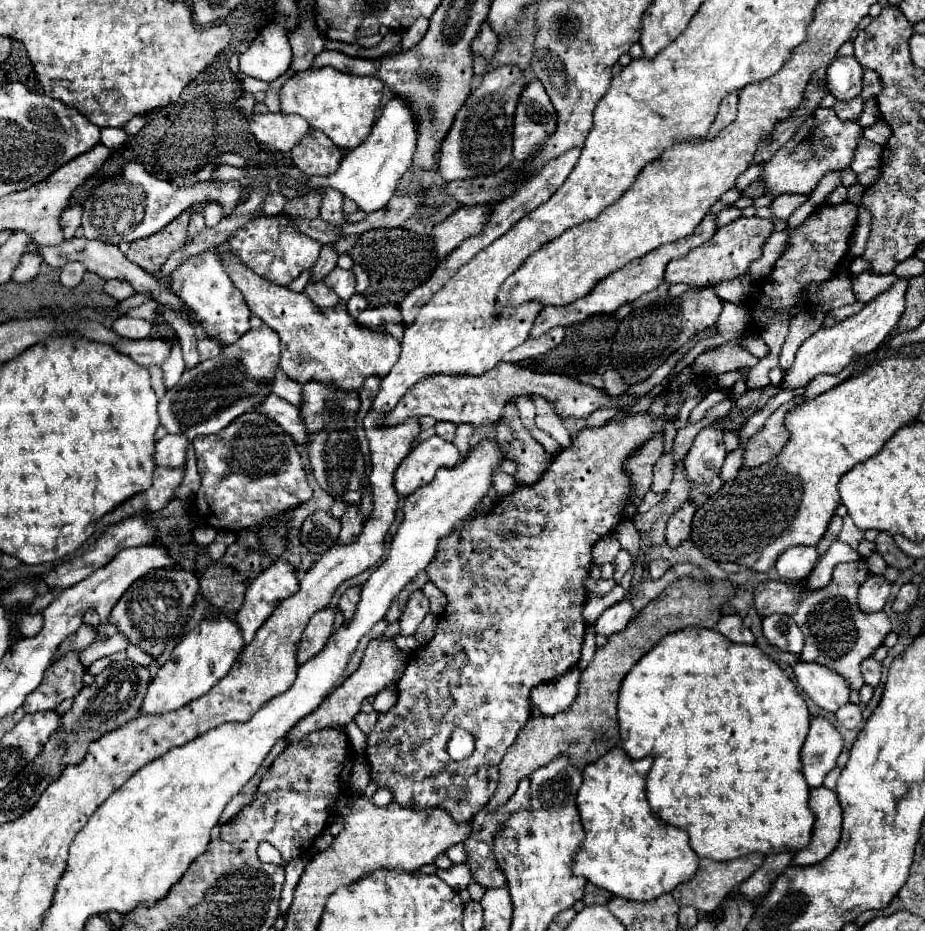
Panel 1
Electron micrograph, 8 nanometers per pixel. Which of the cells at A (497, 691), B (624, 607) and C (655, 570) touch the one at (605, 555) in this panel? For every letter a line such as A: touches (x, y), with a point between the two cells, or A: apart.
A: touches (595, 543)
B: apart
C: apart

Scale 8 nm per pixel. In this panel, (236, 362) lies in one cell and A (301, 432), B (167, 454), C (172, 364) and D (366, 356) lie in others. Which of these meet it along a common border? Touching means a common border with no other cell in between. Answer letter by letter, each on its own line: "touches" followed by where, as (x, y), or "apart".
A: touches (264, 399)
B: touches (180, 434)
C: touches (178, 380)
D: touches (278, 339)

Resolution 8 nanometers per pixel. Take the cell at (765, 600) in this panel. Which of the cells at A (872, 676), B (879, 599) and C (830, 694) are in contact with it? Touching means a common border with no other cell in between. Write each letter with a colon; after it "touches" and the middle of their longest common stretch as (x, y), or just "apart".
A: touches (860, 670)
B: touches (857, 600)
C: touches (828, 669)

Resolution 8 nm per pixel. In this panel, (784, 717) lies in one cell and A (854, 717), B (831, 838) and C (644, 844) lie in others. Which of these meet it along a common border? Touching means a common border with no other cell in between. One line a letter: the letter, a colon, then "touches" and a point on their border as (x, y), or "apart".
A: apart
B: touches (813, 823)
C: touches (650, 804)

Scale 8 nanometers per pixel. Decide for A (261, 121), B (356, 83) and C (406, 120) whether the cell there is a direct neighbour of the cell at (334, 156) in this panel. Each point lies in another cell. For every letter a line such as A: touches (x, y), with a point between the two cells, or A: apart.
A: touches (300, 140)
B: touches (328, 138)
C: touches (331, 173)

